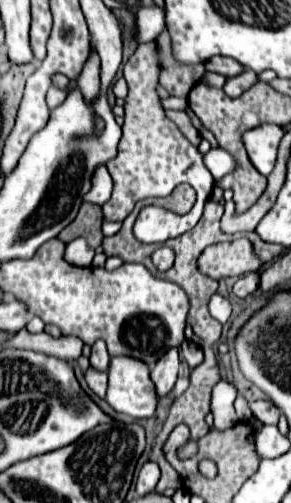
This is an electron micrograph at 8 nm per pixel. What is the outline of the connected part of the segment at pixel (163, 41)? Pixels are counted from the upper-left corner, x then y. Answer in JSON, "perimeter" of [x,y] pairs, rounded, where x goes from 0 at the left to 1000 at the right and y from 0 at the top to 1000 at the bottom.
{"perimeter":[[[557,64],[536,80],[536,107],[550,111],[550,167],[584,183],[584,191],[646,191],[701,143],[701,127],[639,131],[612,127],[584,103],[584,72]]]}

